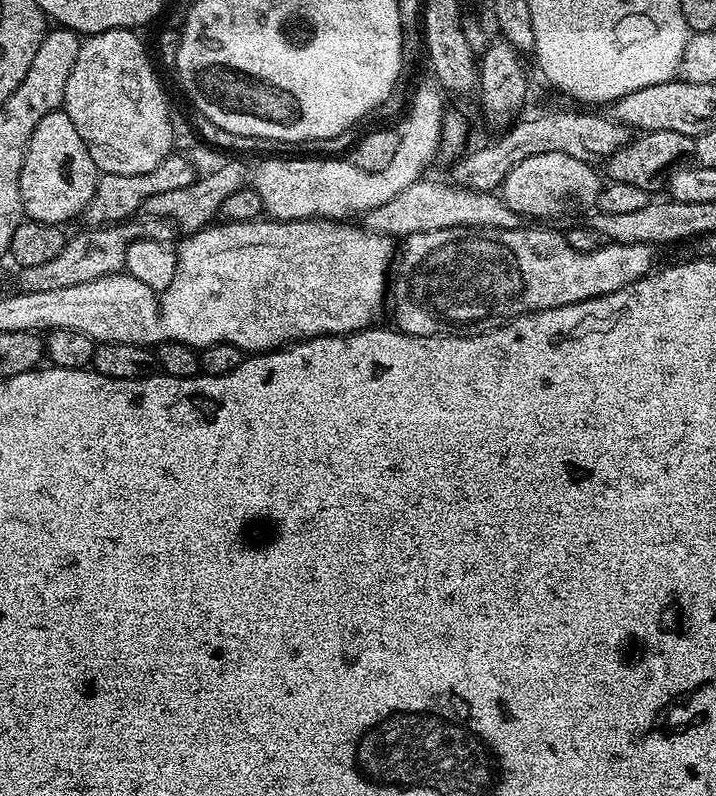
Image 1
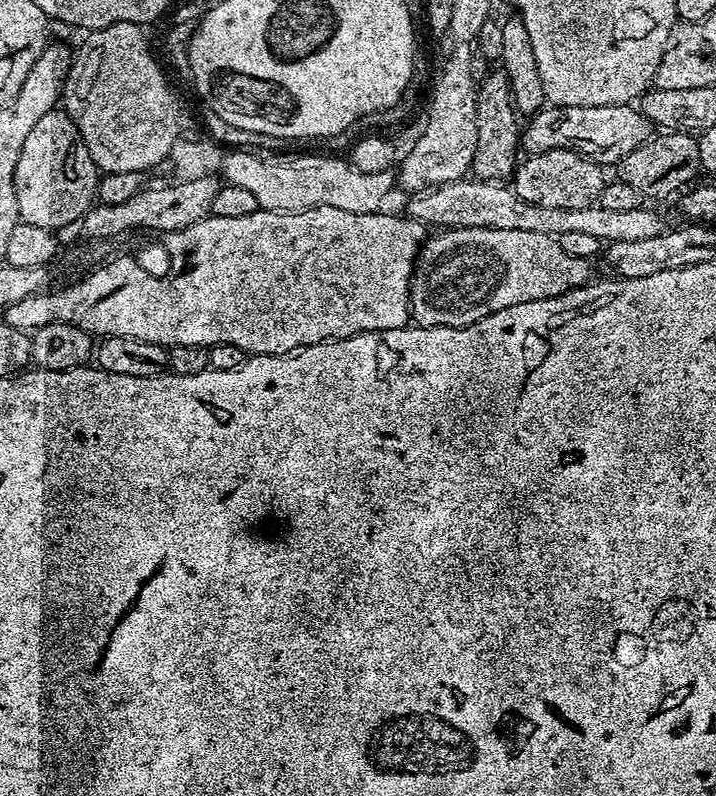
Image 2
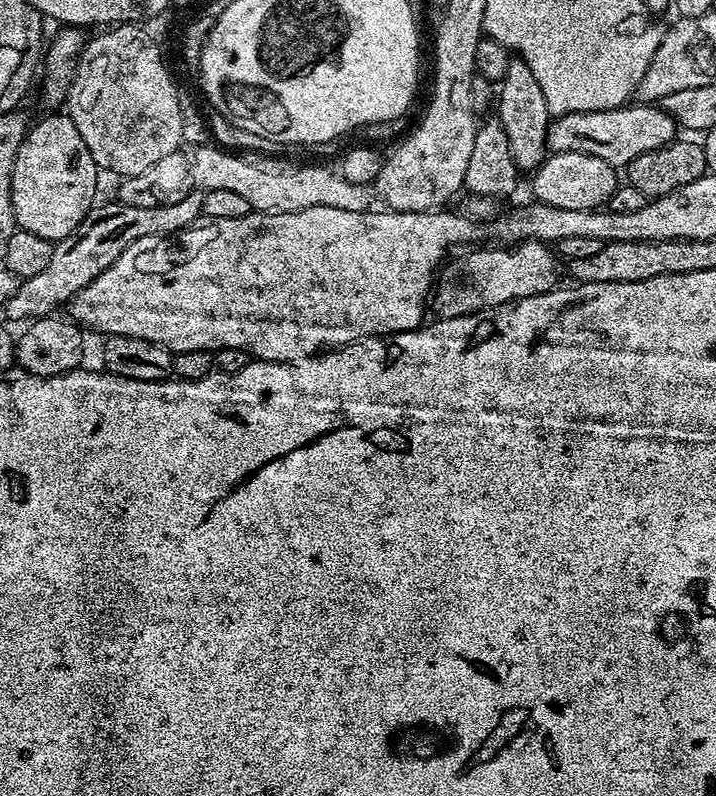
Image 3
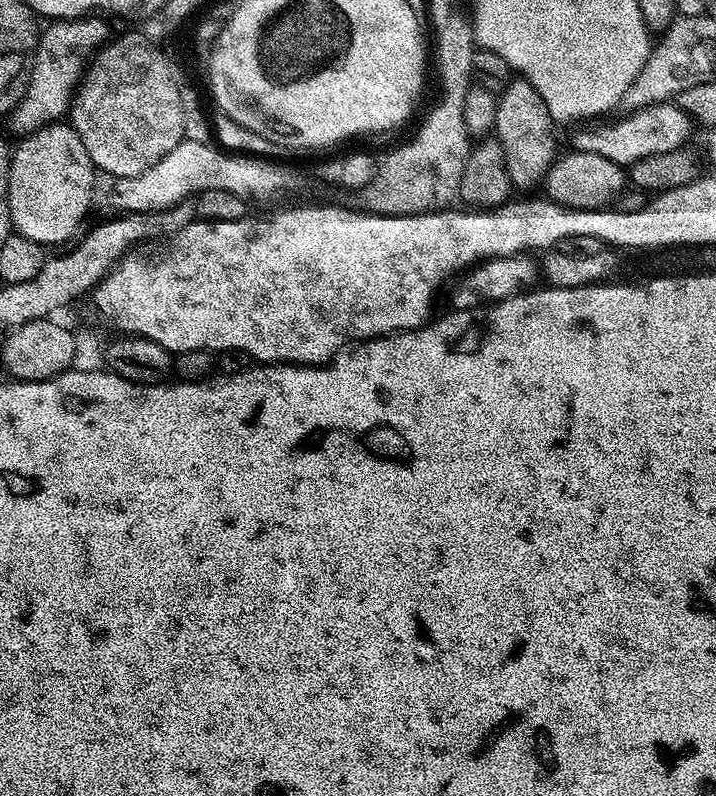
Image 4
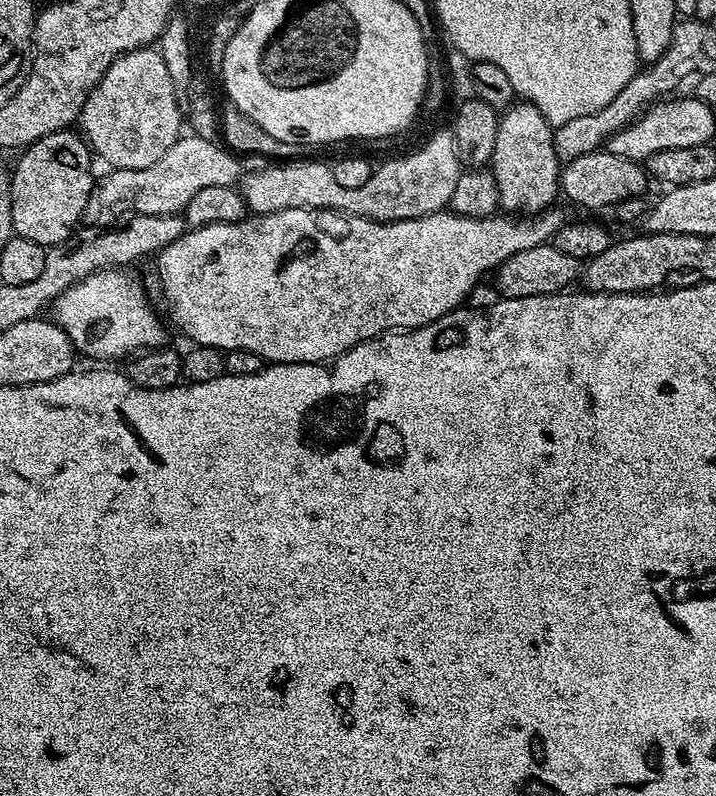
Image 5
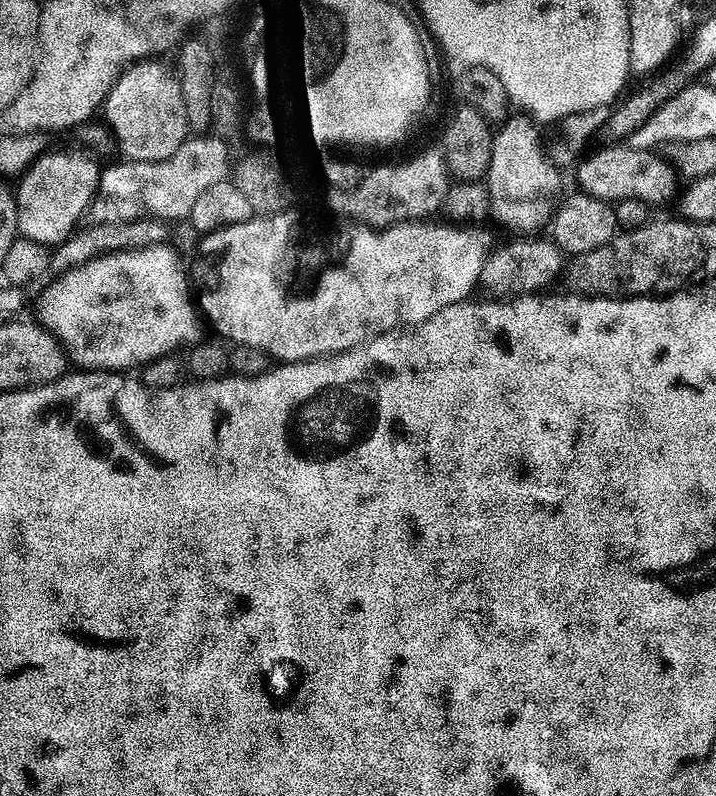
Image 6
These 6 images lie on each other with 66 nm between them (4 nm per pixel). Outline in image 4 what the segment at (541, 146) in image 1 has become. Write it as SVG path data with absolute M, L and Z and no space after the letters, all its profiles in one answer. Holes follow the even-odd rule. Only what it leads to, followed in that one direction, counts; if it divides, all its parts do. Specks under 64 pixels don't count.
M679 103L655 104L649 108L640 108L619 117L613 124L604 124L601 128L588 128L580 133L574 144L575 151L598 154L602 158L610 158L610 162L621 166L637 164L642 158L650 158L654 154L666 154L670 150L678 150L689 143L694 121L682 111Z

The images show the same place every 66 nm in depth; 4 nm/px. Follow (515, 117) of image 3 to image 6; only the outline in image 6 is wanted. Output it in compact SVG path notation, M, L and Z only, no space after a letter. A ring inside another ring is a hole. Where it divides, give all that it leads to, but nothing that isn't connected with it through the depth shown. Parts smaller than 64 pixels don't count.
M517 116L506 120L494 135L493 156L486 175L488 197L491 200L490 216L502 227L516 233L536 234L552 222L559 208L564 193L562 194L561 171L546 153L544 140L541 140L539 127L527 117Z

